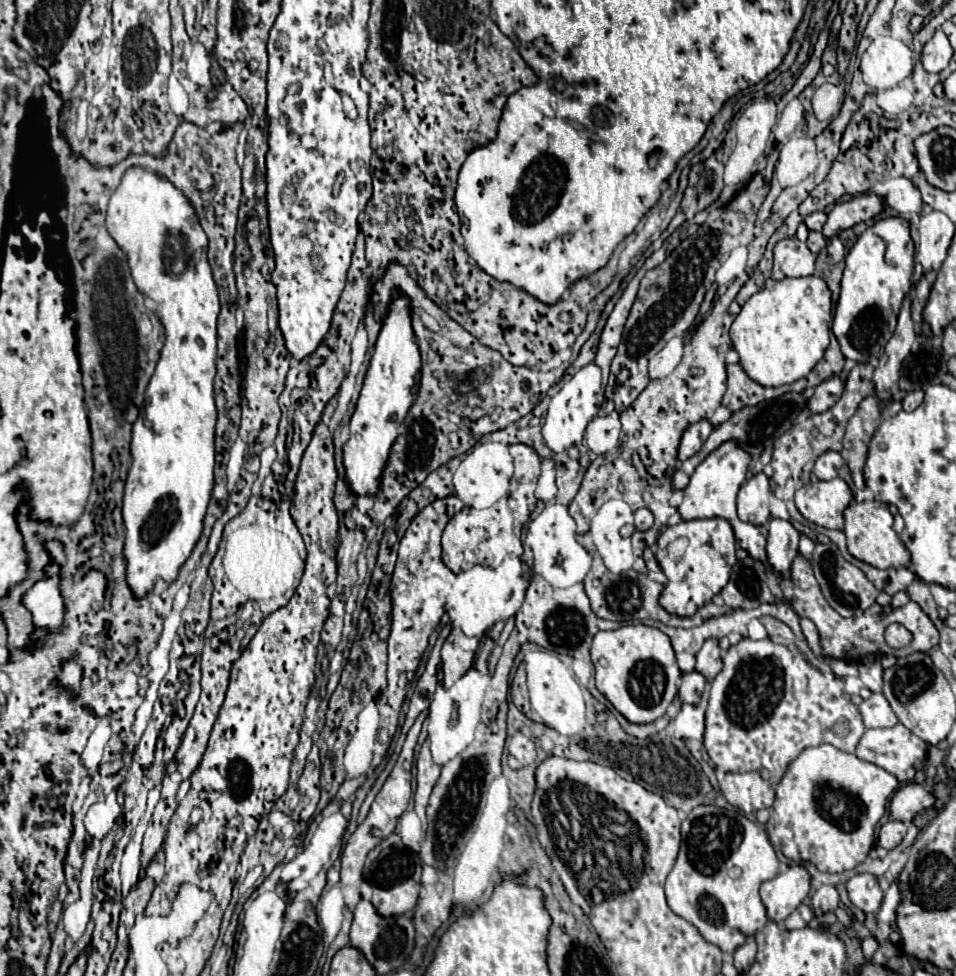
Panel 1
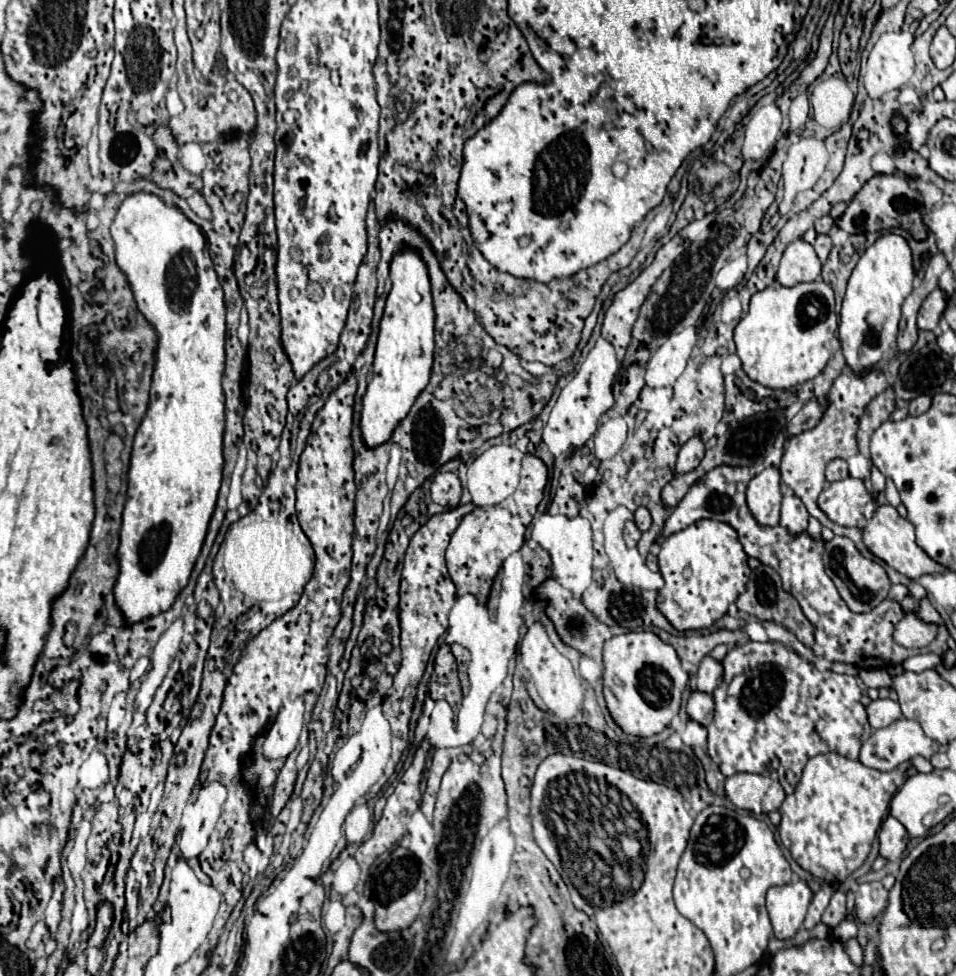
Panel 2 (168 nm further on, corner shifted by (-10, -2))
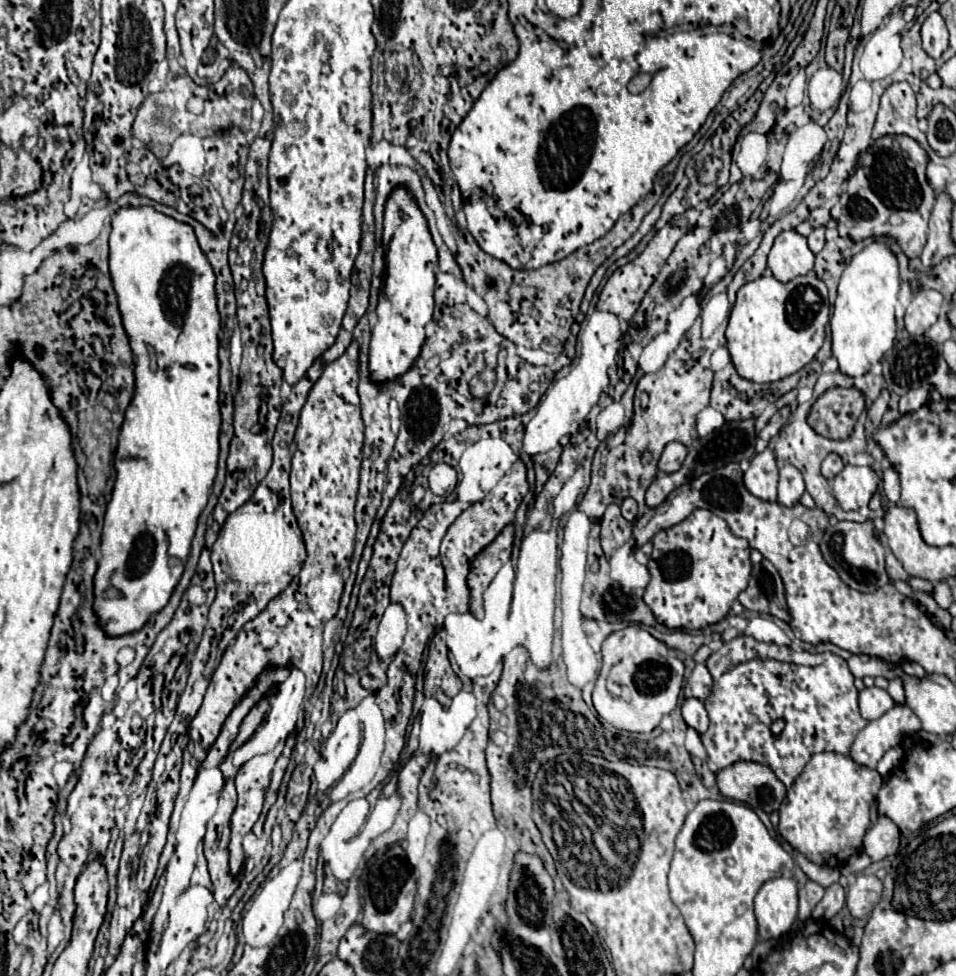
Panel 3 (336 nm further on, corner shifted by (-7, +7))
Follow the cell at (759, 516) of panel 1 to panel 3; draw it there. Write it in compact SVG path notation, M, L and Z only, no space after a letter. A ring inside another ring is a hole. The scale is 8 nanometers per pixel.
M765 449L763 453L755 455L751 461L751 467L745 471L743 483L747 491L761 501L777 501L777 481L779 481L779 469L775 463L775 455L771 449Z

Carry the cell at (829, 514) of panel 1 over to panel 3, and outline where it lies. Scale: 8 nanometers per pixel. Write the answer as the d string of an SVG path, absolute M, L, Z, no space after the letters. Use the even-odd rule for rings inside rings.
M845 465L833 479L833 497L843 511L857 511L861 505L867 505L877 489L879 477L871 467Z

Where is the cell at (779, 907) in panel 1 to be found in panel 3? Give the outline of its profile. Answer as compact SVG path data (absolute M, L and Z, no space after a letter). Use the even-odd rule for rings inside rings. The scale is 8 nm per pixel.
M775 877L763 883L755 897L755 917L761 937L777 939L793 927L797 919L797 893L793 877Z

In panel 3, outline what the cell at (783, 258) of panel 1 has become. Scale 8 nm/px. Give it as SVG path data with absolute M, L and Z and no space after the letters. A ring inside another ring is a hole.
M783 231L769 253L769 269L775 279L787 283L799 275L807 275L813 269L815 255L807 245L807 239L797 231Z

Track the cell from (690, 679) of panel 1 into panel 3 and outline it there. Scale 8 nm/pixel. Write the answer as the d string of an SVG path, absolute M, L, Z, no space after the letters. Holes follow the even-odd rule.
M689 697L683 701L681 705L681 711L683 711L683 719L689 727L693 727L695 731L699 733L705 733L707 727L709 727L709 717L707 717L707 709L705 709L705 703L697 697Z

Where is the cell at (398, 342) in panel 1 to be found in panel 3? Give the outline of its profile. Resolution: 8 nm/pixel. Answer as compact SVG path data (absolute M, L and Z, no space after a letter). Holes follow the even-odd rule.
M397 187L385 205L383 241L387 243L383 287L377 305L377 323L371 331L369 345L369 379L371 383L389 383L405 375L419 359L425 343L425 325L433 317L433 291L435 291L435 265L437 249L427 229L427 221L419 211L413 197Z

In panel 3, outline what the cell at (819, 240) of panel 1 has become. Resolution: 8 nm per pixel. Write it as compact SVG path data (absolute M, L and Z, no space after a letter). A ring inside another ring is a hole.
M825 227L813 229L811 235L807 237L807 241L809 241L809 249L811 249L813 253L819 253L819 251L823 249L823 245L825 245Z

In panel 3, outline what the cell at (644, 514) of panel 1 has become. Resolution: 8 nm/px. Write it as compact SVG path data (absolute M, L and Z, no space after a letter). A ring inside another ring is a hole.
M627 497L623 501L623 505L621 505L621 513L623 513L623 517L627 521L635 521L637 519L637 501L631 499L631 497Z

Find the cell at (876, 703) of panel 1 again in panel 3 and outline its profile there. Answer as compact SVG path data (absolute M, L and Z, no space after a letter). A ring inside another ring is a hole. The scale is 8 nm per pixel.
M865 687L859 693L859 709L861 709L861 717L867 721L879 719L883 713L887 713L891 707L895 705L895 701L891 699L891 695L885 689L879 687Z

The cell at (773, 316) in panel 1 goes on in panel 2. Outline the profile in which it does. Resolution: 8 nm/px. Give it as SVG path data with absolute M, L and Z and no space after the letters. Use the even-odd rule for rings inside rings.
M774 282L750 298L748 314L734 330L736 354L750 380L766 388L788 390L824 370L830 358L826 340L834 338L836 330L838 318L834 312L834 292L826 282L796 284L792 288Z

